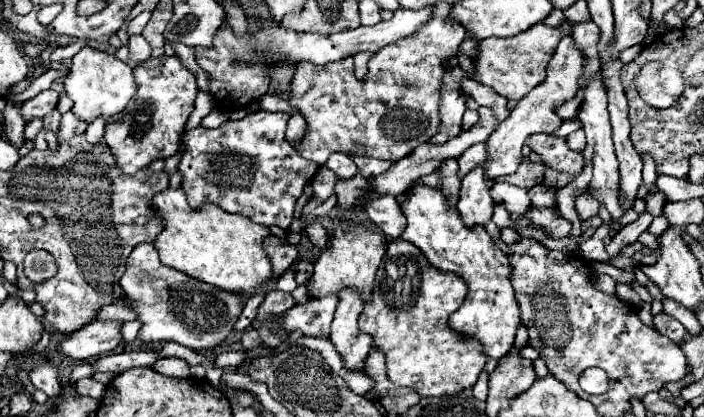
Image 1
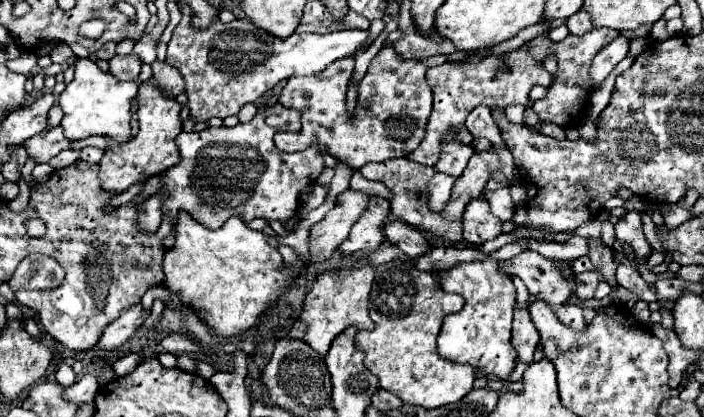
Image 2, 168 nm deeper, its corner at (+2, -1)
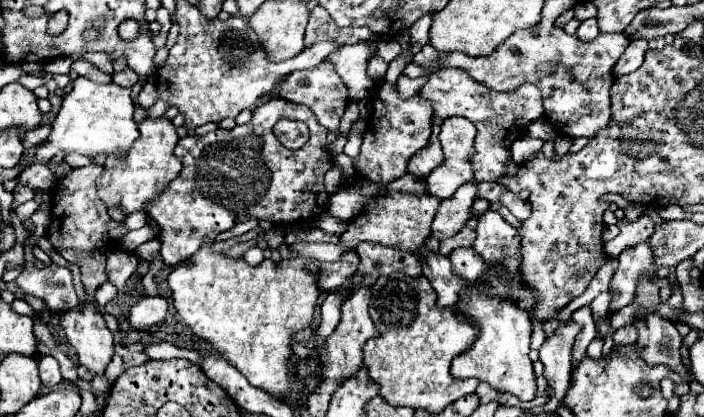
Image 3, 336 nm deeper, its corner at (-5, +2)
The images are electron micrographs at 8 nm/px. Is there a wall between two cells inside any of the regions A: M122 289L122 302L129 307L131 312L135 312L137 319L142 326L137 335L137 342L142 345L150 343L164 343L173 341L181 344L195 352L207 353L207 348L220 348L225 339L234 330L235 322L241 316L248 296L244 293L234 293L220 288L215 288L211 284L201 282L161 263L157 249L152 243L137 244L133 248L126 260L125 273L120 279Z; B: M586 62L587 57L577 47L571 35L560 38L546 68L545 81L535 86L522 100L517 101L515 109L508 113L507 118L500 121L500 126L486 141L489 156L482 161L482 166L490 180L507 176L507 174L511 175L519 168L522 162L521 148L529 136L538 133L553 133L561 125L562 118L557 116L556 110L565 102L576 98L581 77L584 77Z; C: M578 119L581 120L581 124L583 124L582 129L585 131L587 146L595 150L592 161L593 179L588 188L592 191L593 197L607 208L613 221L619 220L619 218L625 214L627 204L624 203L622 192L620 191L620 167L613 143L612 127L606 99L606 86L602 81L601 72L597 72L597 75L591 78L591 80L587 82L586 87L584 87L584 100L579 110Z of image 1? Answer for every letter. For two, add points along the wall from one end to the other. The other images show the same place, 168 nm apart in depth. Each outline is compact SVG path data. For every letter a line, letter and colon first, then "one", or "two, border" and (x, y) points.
A: one
B: one
C: one

